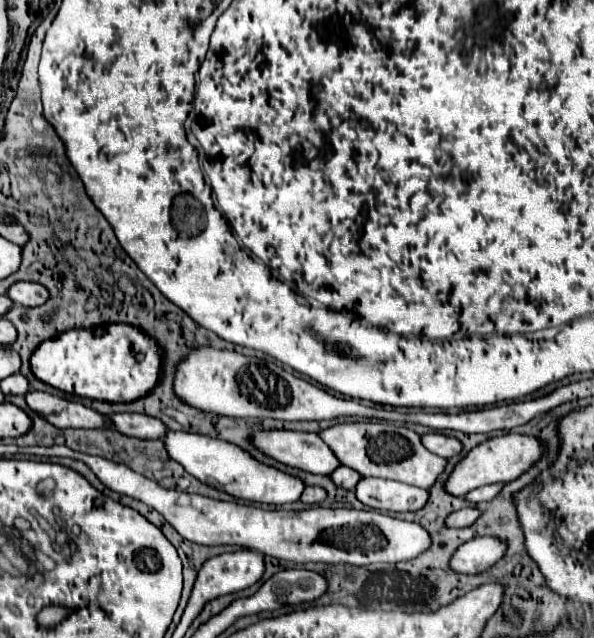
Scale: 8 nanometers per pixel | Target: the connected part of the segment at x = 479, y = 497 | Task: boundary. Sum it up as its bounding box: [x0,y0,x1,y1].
[463,484,503,504]

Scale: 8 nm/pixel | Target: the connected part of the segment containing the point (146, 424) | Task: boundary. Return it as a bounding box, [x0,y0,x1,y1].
[111,414,167,438]

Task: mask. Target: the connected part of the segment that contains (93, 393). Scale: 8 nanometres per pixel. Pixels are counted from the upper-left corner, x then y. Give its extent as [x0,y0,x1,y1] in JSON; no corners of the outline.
[29,326,159,402]

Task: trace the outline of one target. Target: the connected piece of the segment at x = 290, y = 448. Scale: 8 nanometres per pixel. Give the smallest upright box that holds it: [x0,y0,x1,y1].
[251,430,339,474]

